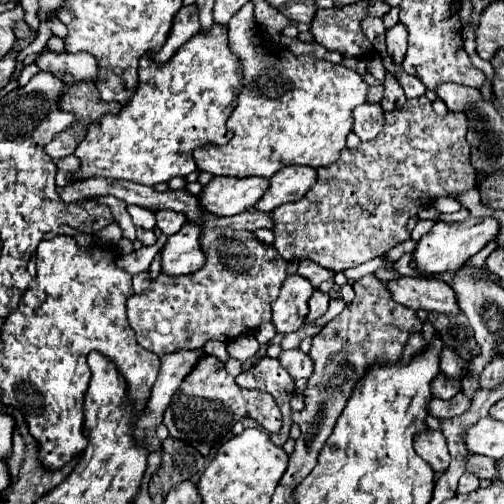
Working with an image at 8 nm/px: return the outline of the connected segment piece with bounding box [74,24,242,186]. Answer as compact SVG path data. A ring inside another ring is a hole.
M212 24L210 30L198 32L166 64L154 64L152 58L142 56L136 94L118 114L106 114L88 126L86 138L74 152L80 158L80 170L74 178L84 180L90 176L106 176L154 186L158 182L168 182L174 176L188 176L194 172L194 148L204 144L228 144L232 132L226 128L226 120L236 106L238 92L242 90L242 62L228 48L226 28L228 26L224 24Z

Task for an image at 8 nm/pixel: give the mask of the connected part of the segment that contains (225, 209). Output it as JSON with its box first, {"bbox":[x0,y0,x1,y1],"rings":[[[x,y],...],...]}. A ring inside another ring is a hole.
{"bbox":[198,176,270,216],"rings":[[[218,176],[204,186],[204,192],[198,196],[200,204],[214,212],[216,216],[234,216],[256,204],[258,198],[270,188],[268,178],[232,178]]]}

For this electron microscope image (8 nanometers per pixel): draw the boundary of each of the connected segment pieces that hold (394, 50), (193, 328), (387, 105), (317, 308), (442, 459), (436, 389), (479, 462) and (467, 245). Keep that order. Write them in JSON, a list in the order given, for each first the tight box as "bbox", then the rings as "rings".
[{"bbox":[386,22,408,66],"rings":[[[400,22],[386,32],[386,44],[388,44],[388,56],[392,58],[392,62],[396,66],[402,66],[402,60],[408,48],[408,36],[406,36],[406,28]]]},{"bbox":[128,228,288,356],"rings":[[[204,228],[206,266],[194,274],[160,274],[146,292],[128,298],[128,320],[142,348],[164,356],[176,350],[198,350],[210,340],[230,342],[272,320],[270,304],[286,278],[288,262],[252,232]]]},{"bbox":[382,74,406,112],"rings":[[[386,74],[384,78],[384,98],[382,98],[382,108],[384,112],[394,112],[398,108],[402,108],[402,104],[406,102],[406,96],[404,96],[404,90],[402,86],[398,84],[398,80],[392,76],[392,74]]]},{"bbox":[302,290,330,328],"rings":[[[314,290],[312,298],[310,298],[310,312],[308,312],[308,316],[306,316],[306,324],[302,324],[302,328],[314,324],[320,316],[326,314],[326,310],[328,310],[328,300],[330,300],[328,294],[322,294],[322,292]]]},{"bbox":[414,430,450,472],"rings":[[[426,430],[416,436],[414,450],[434,468],[434,472],[444,472],[450,466],[450,452],[446,438],[440,430]]]},{"bbox":[432,374,460,400],"rings":[[[438,374],[438,378],[432,382],[432,394],[434,394],[434,398],[450,400],[458,392],[460,392],[460,382],[448,380],[444,374]]]},{"bbox":[466,454,500,482],"rings":[[[476,454],[470,456],[466,470],[468,472],[474,472],[476,476],[486,478],[490,482],[494,482],[494,480],[500,478],[498,476],[498,464],[496,464],[496,460],[494,458],[488,458],[488,456],[476,456]]]},{"bbox":[414,216,500,274],"rings":[[[492,216],[486,218],[466,218],[464,222],[436,222],[432,230],[422,236],[414,250],[414,262],[420,272],[426,274],[442,274],[456,272],[470,256],[478,254],[488,242],[496,240],[500,234],[500,222]]]}]

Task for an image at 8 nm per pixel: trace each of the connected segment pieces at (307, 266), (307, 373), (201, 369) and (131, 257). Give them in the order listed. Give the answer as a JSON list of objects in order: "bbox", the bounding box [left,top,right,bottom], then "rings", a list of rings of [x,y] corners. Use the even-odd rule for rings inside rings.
[{"bbox":[298,260,334,286],"rings":[[[300,260],[298,262],[298,272],[302,274],[302,276],[306,276],[310,282],[312,282],[312,286],[320,286],[324,280],[328,280],[328,278],[334,278],[334,274],[328,270],[328,268],[322,268],[320,264],[314,264],[314,262],[310,262],[310,260]]]},{"bbox":[278,348,314,380],"rings":[[[300,348],[284,350],[278,360],[280,360],[280,364],[290,372],[290,376],[292,376],[294,380],[298,380],[298,378],[310,378],[310,376],[312,376],[314,362],[312,362],[310,356],[304,354]]]},{"bbox":[164,354,282,456],"rings":[[[204,354],[194,370],[184,378],[180,390],[172,396],[172,402],[164,410],[164,424],[170,430],[170,436],[198,448],[202,456],[208,456],[222,438],[222,434],[230,432],[230,428],[242,416],[252,416],[268,432],[278,432],[282,426],[282,416],[274,398],[258,390],[238,388],[234,378],[228,376],[228,372],[220,364],[222,362],[218,358]],[[250,396],[258,396],[258,402]]]},{"bbox":[116,234,167,275],"rings":[[[161,234],[156,244],[142,247],[140,250],[116,258],[116,265],[129,272],[131,275],[143,272],[150,267],[155,255],[160,251],[166,240],[167,236]]]}]

